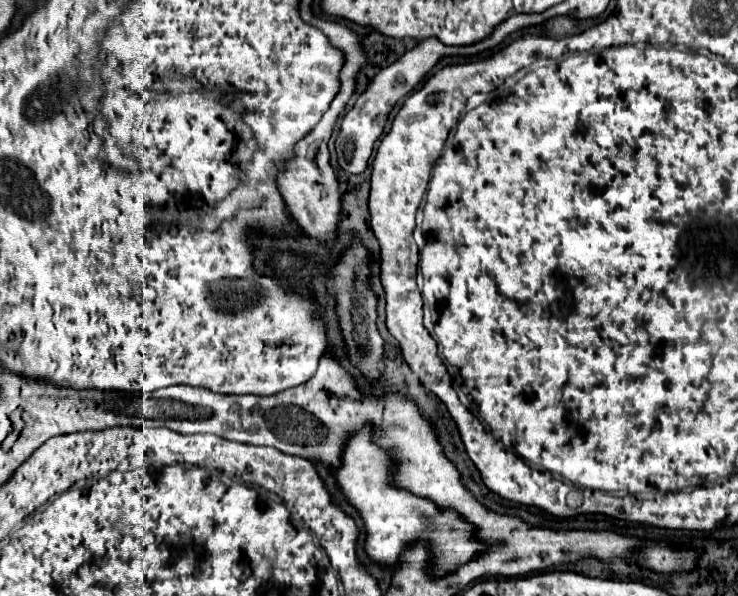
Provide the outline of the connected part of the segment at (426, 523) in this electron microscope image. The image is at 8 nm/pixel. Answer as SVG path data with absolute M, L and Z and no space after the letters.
M364 428L358 432L358 436L354 436L346 444L342 452L342 468L334 476L338 480L338 486L346 494L348 502L362 514L368 532L366 552L372 560L390 566L390 562L396 562L398 550L402 550L402 546L408 540L426 538L432 542L434 548L434 558L436 558L434 576L444 576L456 570L466 560L470 560L480 548L484 548L480 546L480 542L474 540L472 526L466 520L462 520L456 512L452 510L442 512L430 500L412 496L410 492L398 490L392 484L388 484L386 478L388 456L378 448L374 448L370 438L372 434L366 432Z

